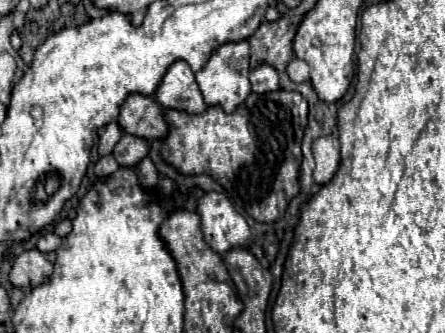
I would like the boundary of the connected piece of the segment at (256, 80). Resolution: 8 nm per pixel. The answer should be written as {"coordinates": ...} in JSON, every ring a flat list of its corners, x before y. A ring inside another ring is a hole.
{"coordinates":[[262,64,262,66,254,68,254,70,250,70,248,80,252,84,252,92,266,94,266,92,278,90,278,72,268,64]]}

